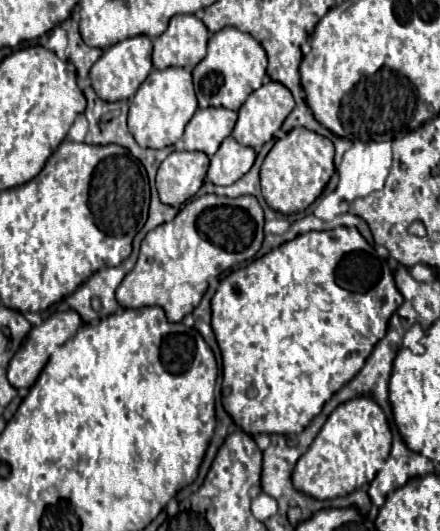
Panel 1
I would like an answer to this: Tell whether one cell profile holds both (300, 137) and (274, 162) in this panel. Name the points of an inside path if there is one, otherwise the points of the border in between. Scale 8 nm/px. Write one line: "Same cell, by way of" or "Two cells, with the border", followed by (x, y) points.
Same cell, by way of (290, 150)

